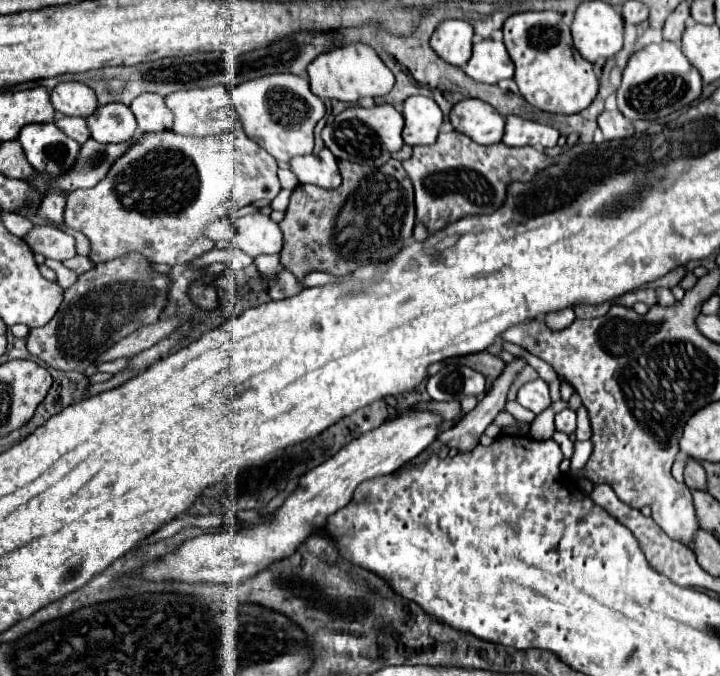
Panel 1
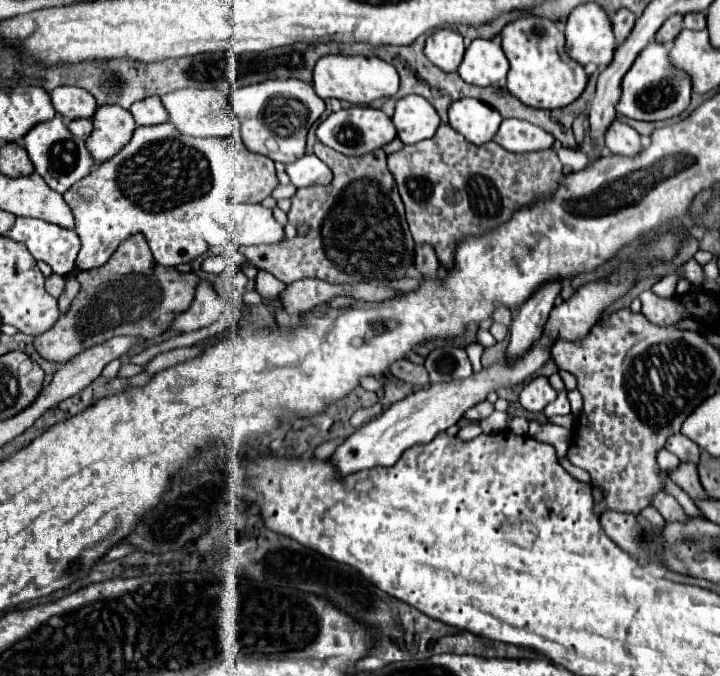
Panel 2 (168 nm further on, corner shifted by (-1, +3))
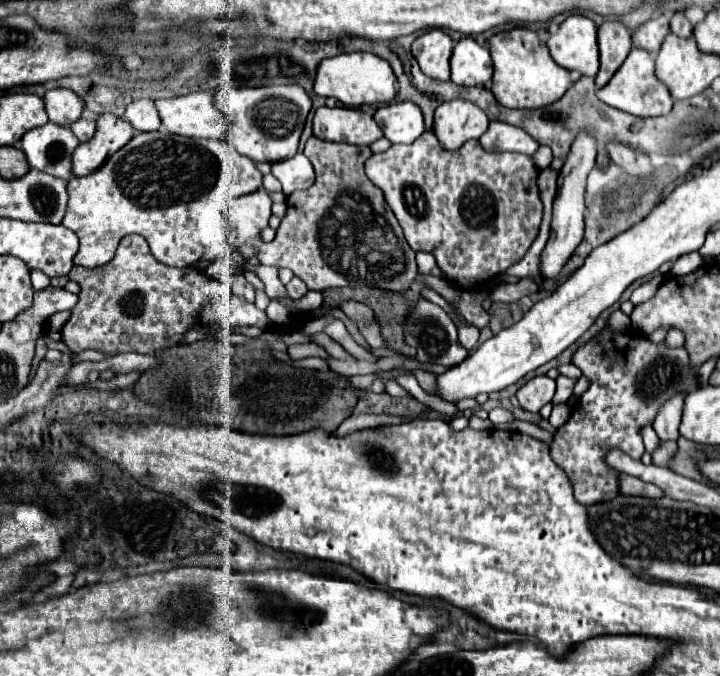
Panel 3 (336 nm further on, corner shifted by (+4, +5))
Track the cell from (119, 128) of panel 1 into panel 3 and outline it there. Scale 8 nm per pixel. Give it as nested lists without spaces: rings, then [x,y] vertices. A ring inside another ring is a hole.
[[[113,114],[97,116],[97,132],[73,152],[73,176],[87,176],[135,136],[133,126]]]

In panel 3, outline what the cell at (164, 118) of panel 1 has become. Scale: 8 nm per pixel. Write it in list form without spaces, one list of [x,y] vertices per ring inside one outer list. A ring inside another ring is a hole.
[[[135,100],[127,106],[125,120],[131,122],[131,126],[137,132],[155,132],[161,126],[161,118],[157,114],[157,108],[153,100]]]

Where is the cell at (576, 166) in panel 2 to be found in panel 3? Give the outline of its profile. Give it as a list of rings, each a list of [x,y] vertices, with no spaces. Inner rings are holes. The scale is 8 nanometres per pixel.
[[[603,22],[597,32],[597,42],[601,68],[595,76],[595,88],[603,88],[633,48],[631,32],[621,22]]]

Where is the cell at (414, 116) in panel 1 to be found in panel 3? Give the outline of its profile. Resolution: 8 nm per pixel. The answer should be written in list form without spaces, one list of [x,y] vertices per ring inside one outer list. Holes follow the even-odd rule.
[[[395,102],[379,106],[373,118],[381,126],[383,136],[393,144],[411,144],[425,130],[423,114],[413,102]]]

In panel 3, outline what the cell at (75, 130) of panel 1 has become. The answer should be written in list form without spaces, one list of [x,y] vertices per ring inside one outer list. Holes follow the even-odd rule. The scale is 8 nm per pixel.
[[[93,116],[91,118],[79,118],[77,122],[71,124],[71,130],[79,138],[79,142],[87,142],[89,138],[93,138],[93,134],[97,130],[97,122]]]

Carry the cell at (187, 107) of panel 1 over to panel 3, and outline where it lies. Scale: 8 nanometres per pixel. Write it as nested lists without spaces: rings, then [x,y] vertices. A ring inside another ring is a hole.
[[[193,92],[179,98],[155,100],[163,126],[171,134],[223,140],[227,122],[215,106],[213,92]]]

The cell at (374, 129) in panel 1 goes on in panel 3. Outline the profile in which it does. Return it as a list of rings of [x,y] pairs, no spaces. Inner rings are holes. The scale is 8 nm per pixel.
[[[345,106],[317,108],[317,114],[313,116],[313,134],[321,140],[347,142],[357,146],[373,144],[383,136],[371,114]]]

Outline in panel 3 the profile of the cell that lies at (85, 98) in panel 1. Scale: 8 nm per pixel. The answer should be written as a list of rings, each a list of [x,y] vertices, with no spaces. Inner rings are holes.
[[[65,88],[49,90],[43,100],[45,100],[45,110],[49,114],[49,120],[59,126],[69,126],[75,120],[79,120],[85,108],[81,98],[77,98],[77,94]]]

